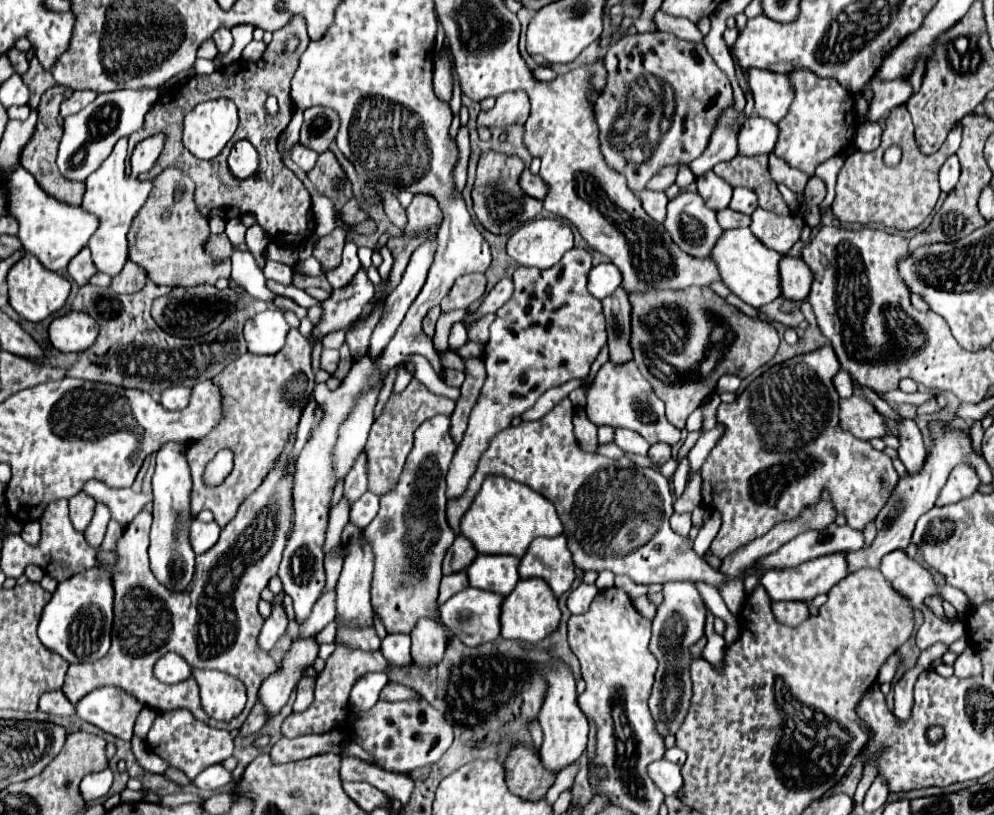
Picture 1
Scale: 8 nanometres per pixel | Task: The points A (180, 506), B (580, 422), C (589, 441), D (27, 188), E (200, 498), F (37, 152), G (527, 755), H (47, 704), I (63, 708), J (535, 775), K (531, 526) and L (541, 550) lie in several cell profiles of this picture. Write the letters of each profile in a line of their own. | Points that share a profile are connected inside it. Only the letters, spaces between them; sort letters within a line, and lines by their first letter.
A
B C
D
E
F
G J
H I
K
L

